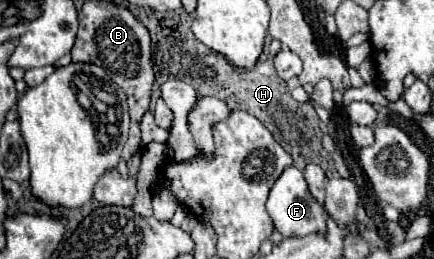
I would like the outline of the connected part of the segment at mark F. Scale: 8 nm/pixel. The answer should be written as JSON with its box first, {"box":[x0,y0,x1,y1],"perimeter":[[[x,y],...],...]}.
{"box":[266,167,328,237],"perimeter":[[[288,167],[288,169],[278,177],[278,181],[274,183],[274,187],[272,187],[272,191],[270,191],[266,209],[268,209],[268,215],[270,215],[272,221],[274,221],[276,231],[278,231],[282,237],[304,237],[304,235],[310,235],[310,233],[326,235],[326,219],[328,219],[328,213],[326,213],[326,209],[312,197],[312,193],[308,191],[308,185],[306,185],[306,181],[304,181],[304,173],[302,173],[300,169],[296,169],[296,167]]]}

